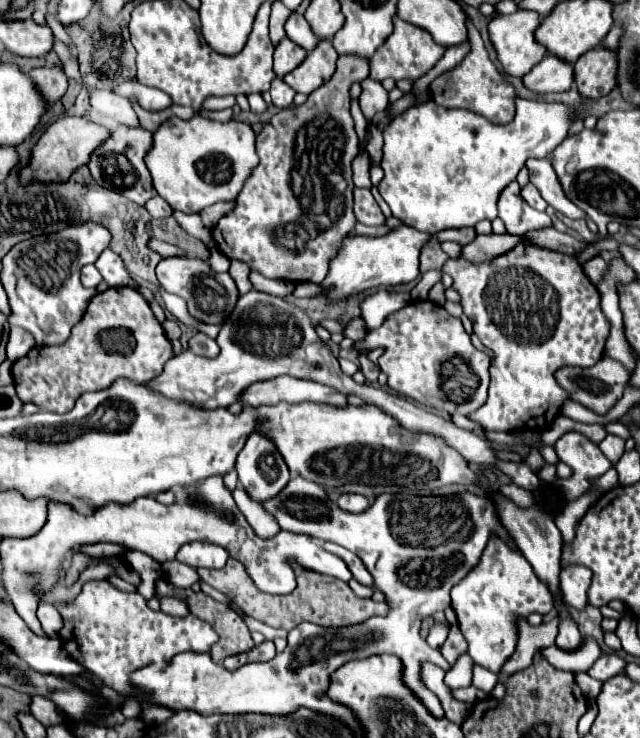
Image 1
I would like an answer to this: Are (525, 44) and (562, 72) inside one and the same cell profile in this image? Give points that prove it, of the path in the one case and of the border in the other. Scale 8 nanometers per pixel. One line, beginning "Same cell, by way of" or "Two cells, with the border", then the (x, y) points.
Two cells, with the border (523, 78), (525, 75), (527, 75), (529, 71), (531, 71), (533, 67), (535, 67), (535, 65), (538, 65), (545, 58), (545, 55), (548, 53)

